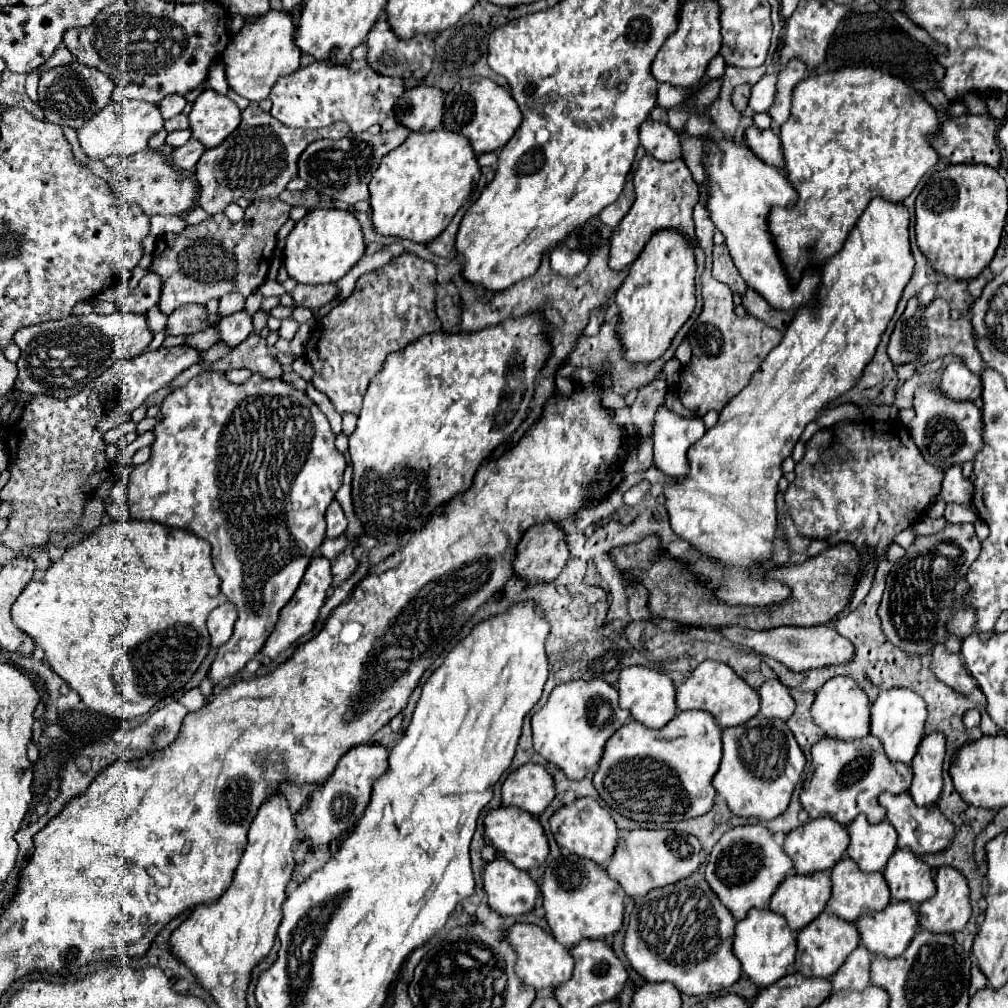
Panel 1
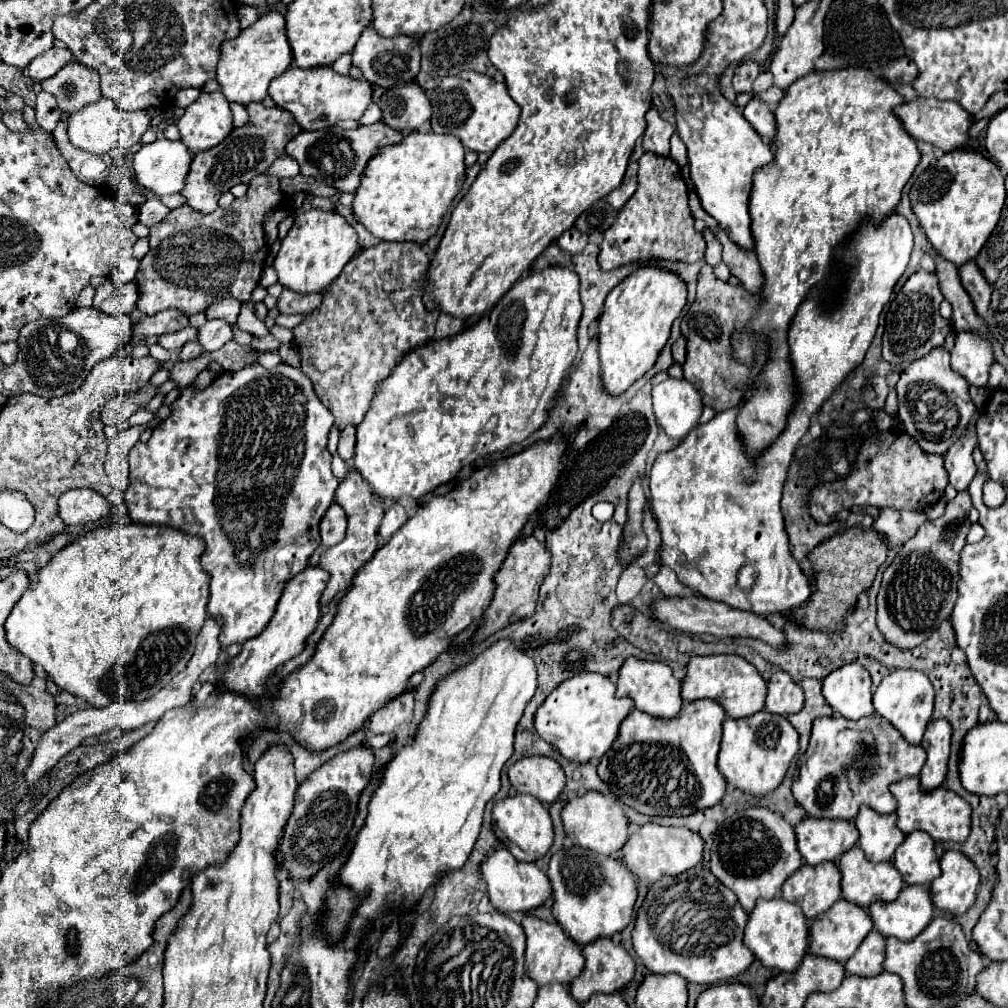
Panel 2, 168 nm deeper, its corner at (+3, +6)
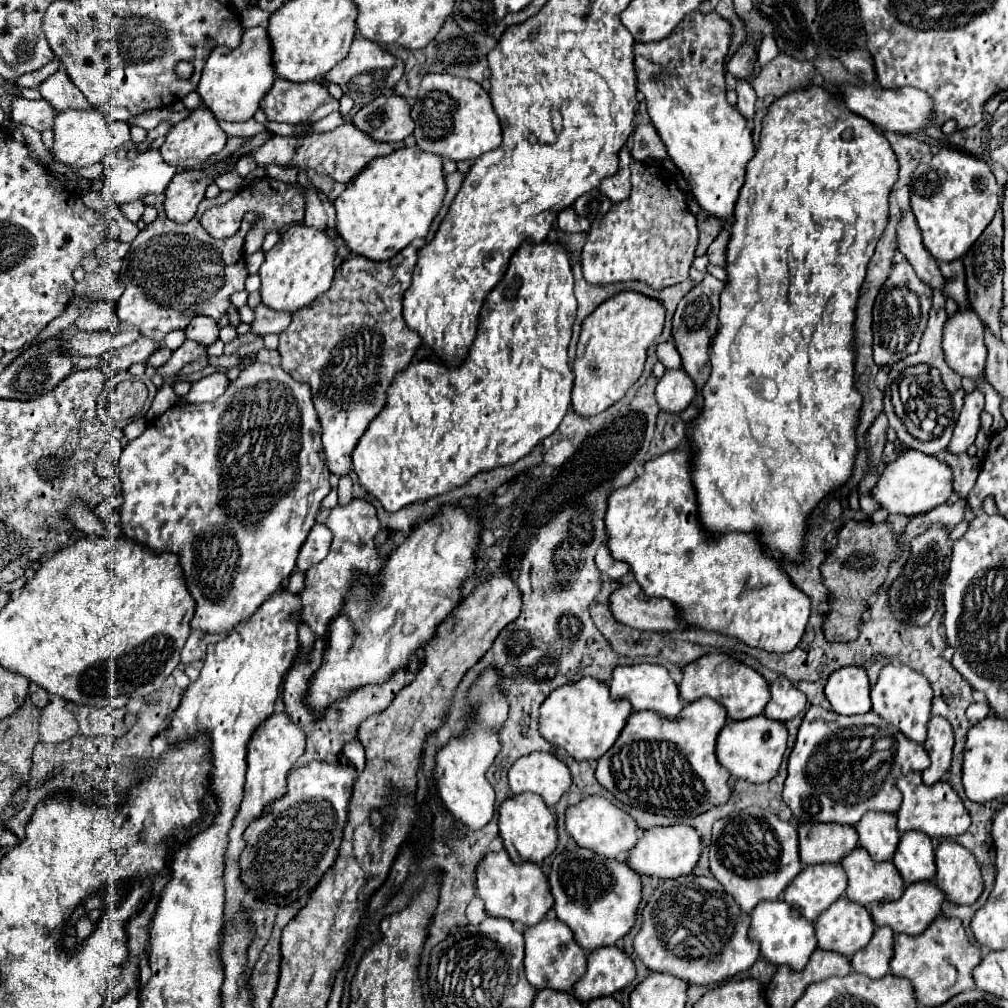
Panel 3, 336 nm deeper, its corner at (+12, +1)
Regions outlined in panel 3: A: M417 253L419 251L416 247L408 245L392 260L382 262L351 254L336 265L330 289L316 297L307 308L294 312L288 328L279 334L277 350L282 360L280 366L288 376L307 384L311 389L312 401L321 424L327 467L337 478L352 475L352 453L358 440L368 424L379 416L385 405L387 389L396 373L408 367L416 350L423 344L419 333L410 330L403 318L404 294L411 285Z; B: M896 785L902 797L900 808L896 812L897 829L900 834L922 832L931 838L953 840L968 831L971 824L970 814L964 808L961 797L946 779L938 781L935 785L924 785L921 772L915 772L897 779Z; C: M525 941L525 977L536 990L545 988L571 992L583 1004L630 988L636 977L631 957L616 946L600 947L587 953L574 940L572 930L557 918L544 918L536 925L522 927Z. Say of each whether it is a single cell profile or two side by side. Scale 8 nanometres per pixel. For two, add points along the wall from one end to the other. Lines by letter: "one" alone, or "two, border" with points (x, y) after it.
A: one
B: one
C: two, border (588, 953), (585, 971), (573, 985), (571, 991)

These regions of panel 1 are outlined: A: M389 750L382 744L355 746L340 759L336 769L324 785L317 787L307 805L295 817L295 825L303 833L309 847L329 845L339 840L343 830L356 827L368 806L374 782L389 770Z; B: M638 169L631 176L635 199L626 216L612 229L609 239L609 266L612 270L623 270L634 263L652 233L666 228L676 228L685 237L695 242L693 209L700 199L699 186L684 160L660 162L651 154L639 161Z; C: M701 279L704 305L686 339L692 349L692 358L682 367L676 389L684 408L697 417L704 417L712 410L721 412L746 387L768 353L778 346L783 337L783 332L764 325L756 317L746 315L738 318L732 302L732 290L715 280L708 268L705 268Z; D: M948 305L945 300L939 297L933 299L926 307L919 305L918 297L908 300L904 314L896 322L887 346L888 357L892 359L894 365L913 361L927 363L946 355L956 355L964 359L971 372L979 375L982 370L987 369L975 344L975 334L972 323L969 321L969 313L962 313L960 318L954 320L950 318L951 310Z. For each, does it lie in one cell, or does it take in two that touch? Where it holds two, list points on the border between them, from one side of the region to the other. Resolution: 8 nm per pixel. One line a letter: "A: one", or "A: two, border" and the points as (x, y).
A: one
B: one
C: one
D: one

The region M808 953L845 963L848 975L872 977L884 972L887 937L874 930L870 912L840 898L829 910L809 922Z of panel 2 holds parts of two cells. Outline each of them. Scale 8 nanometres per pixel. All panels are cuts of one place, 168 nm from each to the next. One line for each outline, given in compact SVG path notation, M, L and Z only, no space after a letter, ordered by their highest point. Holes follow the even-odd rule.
M841 897L829 910L809 922L808 953L846 963L871 930L874 930L874 925L868 909Z
M871 930L845 967L848 975L872 977L884 972L887 937Z

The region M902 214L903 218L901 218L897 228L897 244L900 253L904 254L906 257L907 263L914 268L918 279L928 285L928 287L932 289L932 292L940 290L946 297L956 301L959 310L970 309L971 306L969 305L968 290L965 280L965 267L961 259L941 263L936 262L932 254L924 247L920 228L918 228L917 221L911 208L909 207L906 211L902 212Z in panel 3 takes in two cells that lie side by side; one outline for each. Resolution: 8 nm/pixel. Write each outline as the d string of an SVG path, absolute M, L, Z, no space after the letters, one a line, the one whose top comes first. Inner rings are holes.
M909 207L902 214L903 218L897 228L897 244L900 253L904 254L907 263L912 265L918 279L928 285L932 292L940 290L945 294L945 277L941 276L939 263L924 247L913 211Z
M961 259L939 263L941 276L945 277L945 296L956 301L959 310L970 309L965 280L965 267Z

